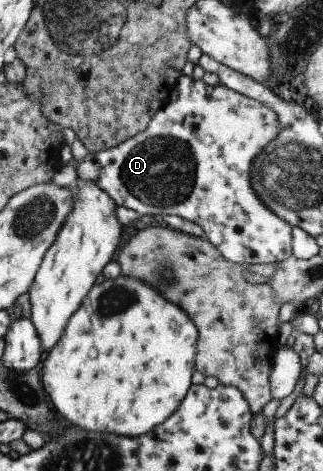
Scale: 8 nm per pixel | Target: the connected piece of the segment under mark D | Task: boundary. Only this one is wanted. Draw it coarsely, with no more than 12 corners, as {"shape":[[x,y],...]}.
{"shape":[[181,74],[141,132],[71,158],[116,206],[182,217],[234,264],[291,225],[250,185],[261,101]]}

